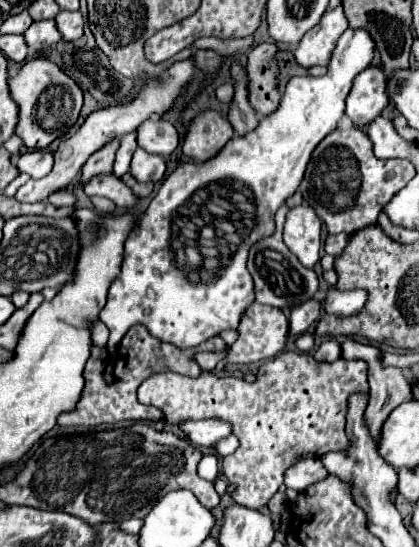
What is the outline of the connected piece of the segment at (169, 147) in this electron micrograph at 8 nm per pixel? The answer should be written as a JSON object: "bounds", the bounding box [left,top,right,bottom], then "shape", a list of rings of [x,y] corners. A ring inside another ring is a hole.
{"bounds":[137,120,179,158],"shape":[[[145,120],[137,130],[137,144],[149,154],[167,158],[177,148],[179,136],[175,126],[167,120]]]}

